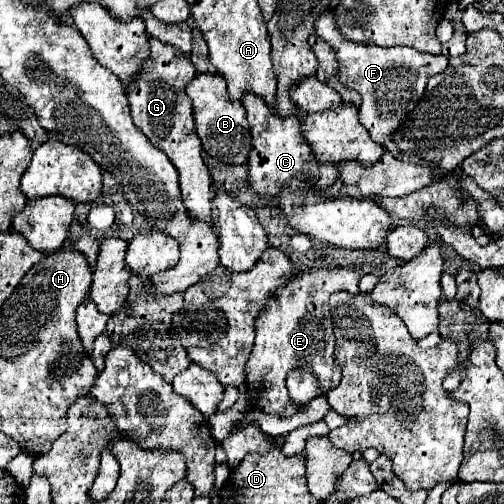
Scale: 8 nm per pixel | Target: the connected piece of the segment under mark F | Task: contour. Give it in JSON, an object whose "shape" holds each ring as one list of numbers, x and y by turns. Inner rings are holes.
{"shape":[[334,10,322,12,320,20,314,24,316,36,324,40,334,52,338,60,338,80,346,86,356,90,362,96,362,104,358,110,358,120,360,124,370,132,372,140,380,146,384,146,388,152,392,152,398,160,402,158,404,162,414,162,414,164,424,164,418,156,404,154,394,142,392,142,392,132,400,128,404,118,412,112,412,108,418,104,418,100,424,96,426,84,430,76,444,72,448,66,446,56,432,56,424,52,416,52,412,48,380,48,372,44,356,44,346,40,334,20]]}

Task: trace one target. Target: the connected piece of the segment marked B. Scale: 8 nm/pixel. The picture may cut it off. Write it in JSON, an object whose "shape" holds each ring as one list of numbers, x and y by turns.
{"shape":[[198,74,186,86,186,94,192,100,194,108,196,134,200,136,202,148,208,152,208,156,224,164,246,164,252,148,250,126,246,122,244,106,240,102,232,102,226,96,226,80,218,74]]}

